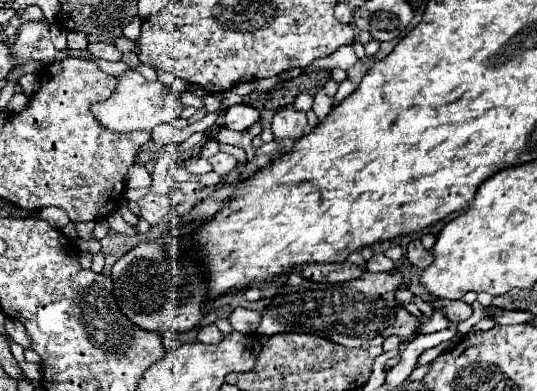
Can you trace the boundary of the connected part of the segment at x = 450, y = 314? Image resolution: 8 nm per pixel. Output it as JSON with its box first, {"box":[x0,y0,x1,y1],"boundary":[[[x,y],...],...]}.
{"box":[432,299,472,323],"boundary":[[[434,299],[432,301],[432,307],[434,309],[442,309],[446,313],[446,317],[452,321],[452,323],[460,323],[464,319],[468,319],[472,315],[472,307],[464,301],[446,301],[446,299]]]}

